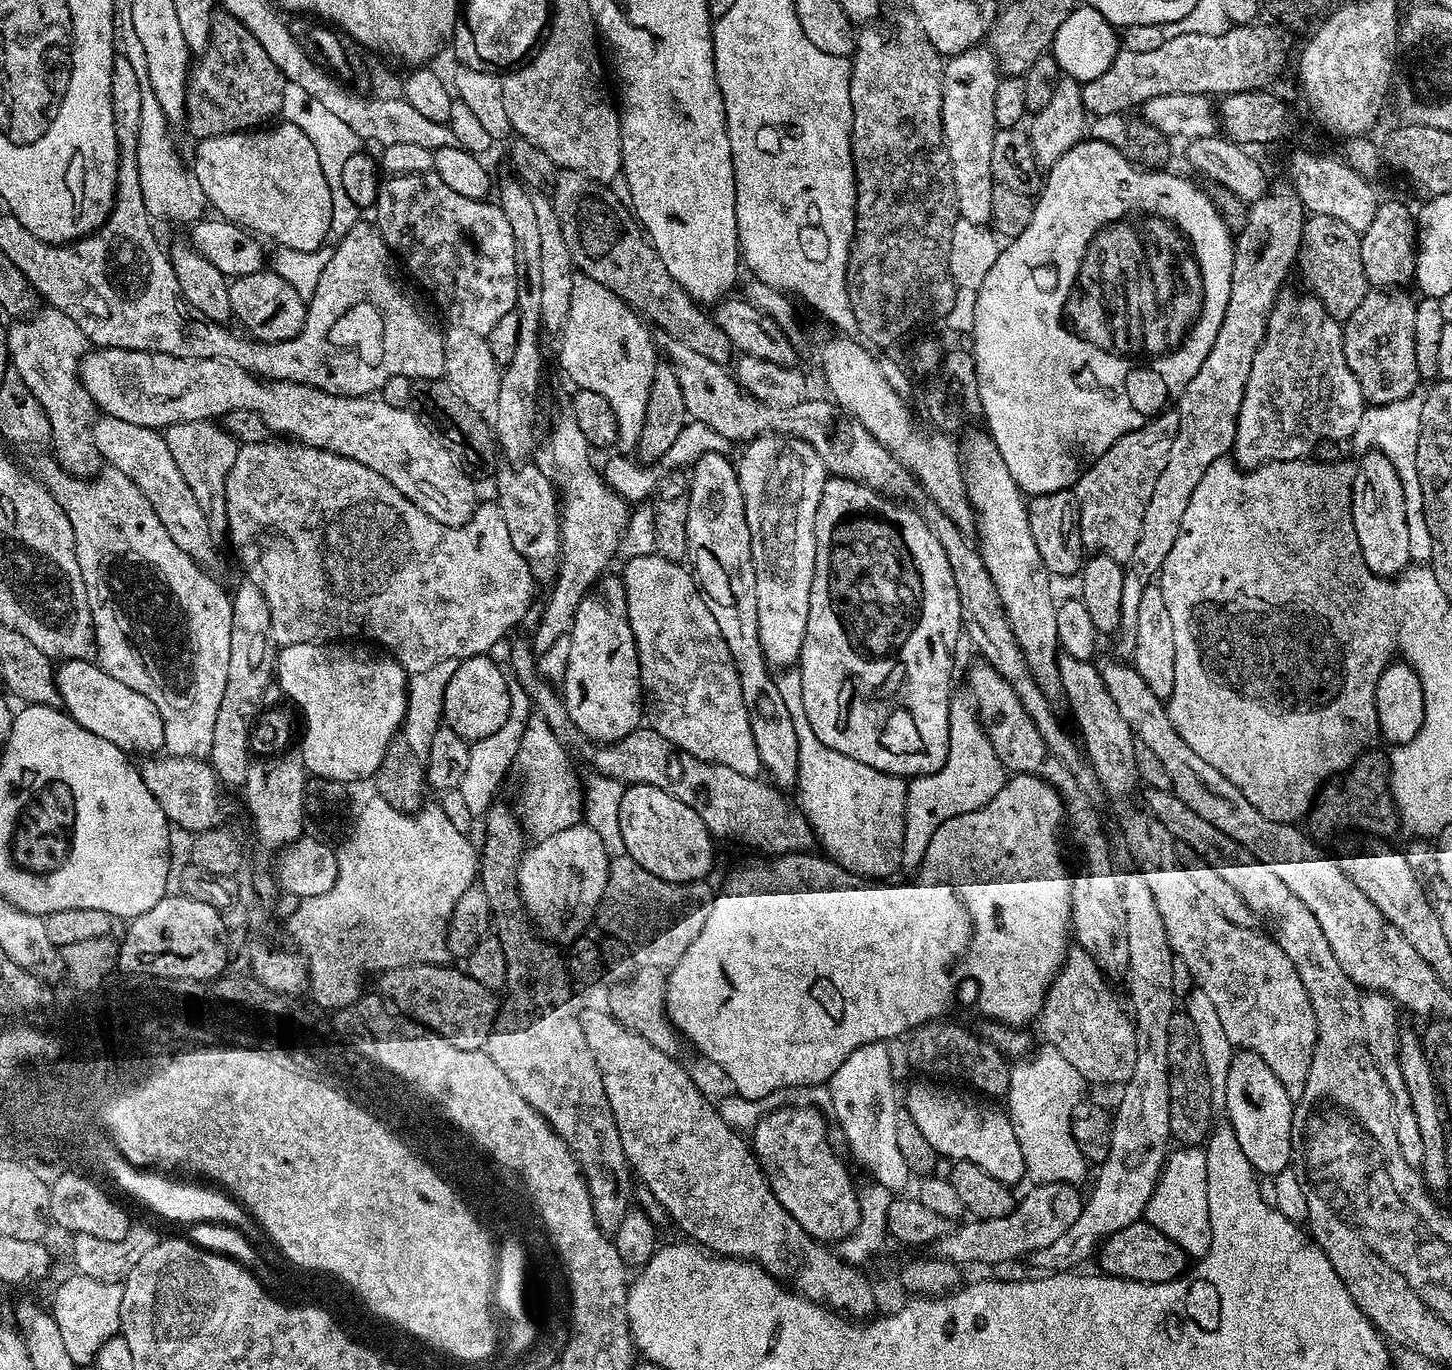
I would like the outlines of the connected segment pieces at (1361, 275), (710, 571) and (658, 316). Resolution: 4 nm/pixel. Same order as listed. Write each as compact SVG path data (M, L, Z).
M1309 215L1304 221L1295 267L1298 272L1300 268L1300 276L1308 287L1305 289L1320 300L1337 322L1348 320L1350 314L1362 306L1362 298L1366 298L1370 291L1366 272L1362 270L1360 238L1361 233L1350 230L1350 226L1338 222L1338 218Z
M706 452L697 458L690 468L690 518L688 519L688 542L691 555L696 555L694 576L698 587L705 597L714 605L712 613L718 622L718 630L730 648L732 661L740 672L742 694L748 701L750 726L754 734L754 742L758 746L761 765L768 768L788 768L795 765L798 758L798 738L794 734L794 718L790 716L788 701L782 695L776 680L771 676L769 665L764 658L764 651L758 638L758 590L756 589L756 571L752 561L752 543L750 542L750 526L746 522L746 510L742 498L742 486L736 473L736 464L722 453Z
M560 170L556 173L556 182L550 189L550 199L554 214L558 214L562 238L566 238L566 246L572 255L573 265L594 282L605 284L614 295L620 296L626 303L632 305L637 313L643 314L653 325L656 323L655 327L659 331L669 332L671 336L678 338L678 342L690 346L690 350L695 350L696 353L714 362L727 365L728 359L732 356L732 360L734 356L730 338L722 334L715 319L709 313L708 316L704 313L707 311L693 300L690 293L678 282L674 282L674 278L670 278L670 270L662 266L662 258L658 258L656 249L652 247L644 229L630 211L629 205L623 199L620 201L608 188L611 187L607 183L592 180L581 172Z

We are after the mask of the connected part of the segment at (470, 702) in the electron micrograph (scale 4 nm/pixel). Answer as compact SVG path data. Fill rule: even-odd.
M489 655L471 656L457 663L446 685L442 706L443 723L464 741L473 742L494 734L509 716L511 693L495 659Z

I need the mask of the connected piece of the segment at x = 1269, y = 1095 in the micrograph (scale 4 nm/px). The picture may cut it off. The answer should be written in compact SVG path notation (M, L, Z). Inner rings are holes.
M1243 1050L1233 1055L1224 1083L1227 1123L1238 1138L1238 1146L1242 1146L1257 1173L1272 1177L1283 1173L1292 1160L1292 1144L1294 1148L1294 1100L1288 1088L1278 1082L1274 1070L1258 1054Z

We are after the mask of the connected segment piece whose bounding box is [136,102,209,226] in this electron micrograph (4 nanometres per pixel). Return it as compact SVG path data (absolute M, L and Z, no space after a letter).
M146 102L142 106L142 119L138 121L138 146L136 161L138 162L138 186L142 188L142 198L146 202L146 210L153 221L173 220L176 224L195 225L205 215L204 208L209 207L206 194L198 182L195 171L191 167L184 168L184 160L172 141L168 119L162 114L162 108L154 102Z

